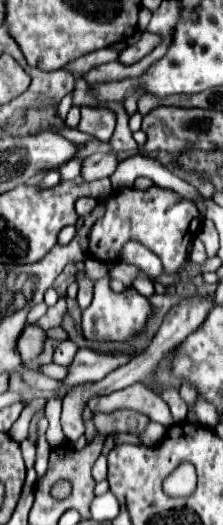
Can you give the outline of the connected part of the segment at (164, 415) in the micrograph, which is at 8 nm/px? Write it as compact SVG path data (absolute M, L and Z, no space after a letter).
M132 384L124 390L112 392L102 398L92 398L88 407L93 412L110 413L116 408L132 408L142 414L148 414L152 422L160 422L162 426L172 424L172 414L168 404L156 396L152 390L148 390L144 384Z

